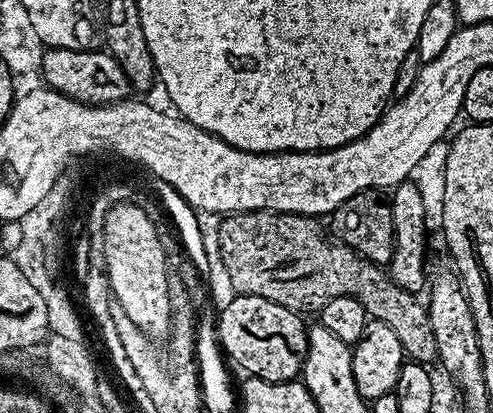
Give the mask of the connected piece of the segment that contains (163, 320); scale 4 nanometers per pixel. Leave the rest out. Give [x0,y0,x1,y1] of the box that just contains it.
[105,202,173,341]

